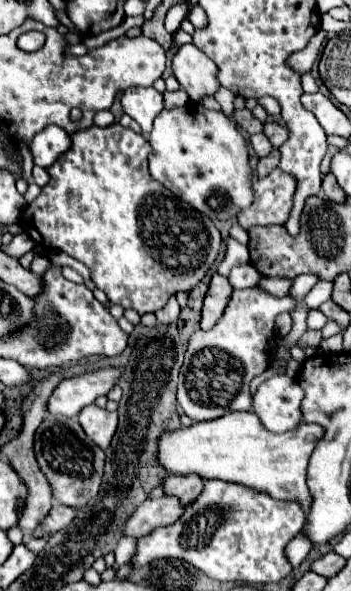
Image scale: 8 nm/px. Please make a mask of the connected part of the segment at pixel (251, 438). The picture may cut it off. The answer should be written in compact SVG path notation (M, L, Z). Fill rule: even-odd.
M253 411L227 413L211 421L199 421L191 427L161 433L157 439L157 467L167 475L197 475L201 479L221 479L243 483L265 491L275 499L293 499L309 507L305 471L317 439L323 435L319 425L301 423L297 431L273 435L263 427Z

